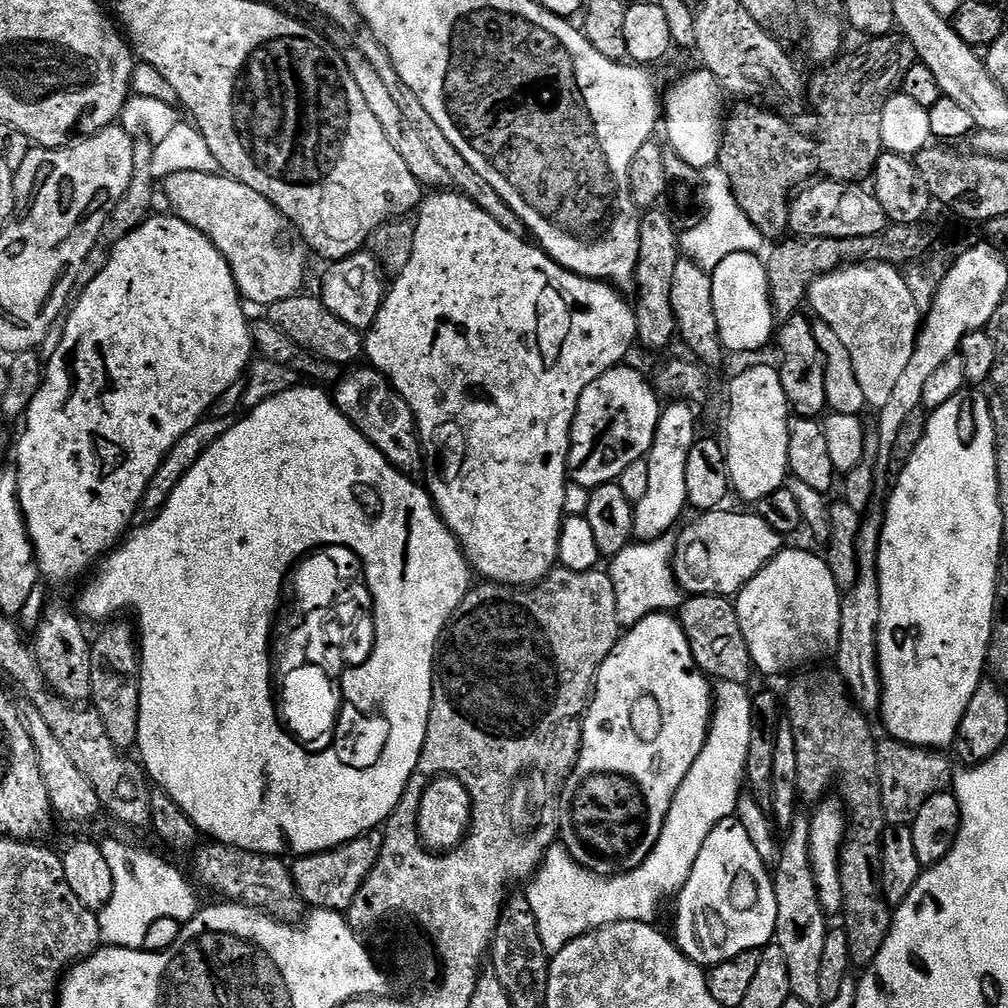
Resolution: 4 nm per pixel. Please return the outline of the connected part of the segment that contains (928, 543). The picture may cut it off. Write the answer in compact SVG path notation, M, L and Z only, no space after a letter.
M965 390L957 394L954 398L950 398L950 402L946 402L941 408L935 409L928 416L928 425L926 426L926 434L922 438L922 442L918 442L918 450L914 450L914 454L910 454L910 462L906 462L906 466L895 477L896 489L892 492L892 497L888 500L888 508L884 512L884 529L880 535L880 549L878 550L878 562L876 569L878 570L878 578L880 579L880 621L878 622L878 634L876 635L876 659L880 661L880 706L879 715L884 715L884 724L888 727L887 735L894 740L900 740L903 744L913 744L919 748L931 748L933 750L944 750L955 741L956 731L962 722L962 714L966 714L966 706L970 706L970 698L974 698L974 690L978 690L981 680L985 679L987 662L987 644L990 642L991 620L994 618L994 598L996 578L1000 572L1002 556L1000 556L1000 548L1005 547L1003 540L1003 518L1002 509L998 502L998 472L995 470L995 438L994 423L991 422L990 406L988 405L988 396L980 393L980 390Z

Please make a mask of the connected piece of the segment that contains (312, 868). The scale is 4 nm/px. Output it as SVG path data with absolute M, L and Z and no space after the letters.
M383 831L364 832L358 838L346 842L328 852L316 852L313 856L297 856L291 861L292 885L305 905L316 910L347 913L358 890L374 870L378 854L382 854Z

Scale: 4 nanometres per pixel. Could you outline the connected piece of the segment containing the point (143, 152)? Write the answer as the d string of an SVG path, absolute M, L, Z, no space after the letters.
M142 134L133 139L132 145L134 146L133 173L131 174L130 184L127 186L127 192L116 203L111 214L107 216L102 230L99 231L99 236L96 239L94 247L91 248L86 256L86 262L82 262L82 266L79 267L78 275L75 279L75 286L70 290L70 294L68 295L69 303L76 303L86 286L90 286L90 282L94 282L94 278L108 265L109 254L112 252L113 246L117 245L127 234L136 230L138 225L148 219L153 211L154 186L156 186L156 179L153 174L153 150L155 144L147 136Z

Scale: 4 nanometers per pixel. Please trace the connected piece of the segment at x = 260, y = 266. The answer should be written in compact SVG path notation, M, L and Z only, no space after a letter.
M179 172L163 181L162 188L172 207L169 209L177 219L203 234L224 255L234 274L236 288L249 305L267 306L282 302L282 298L295 296L303 289L300 287L304 284L304 271L308 268L309 257L303 247L300 249L292 244L284 244L284 215L269 200L262 198L258 190L250 190L250 186L242 186L242 182L233 180L232 177L214 172Z

